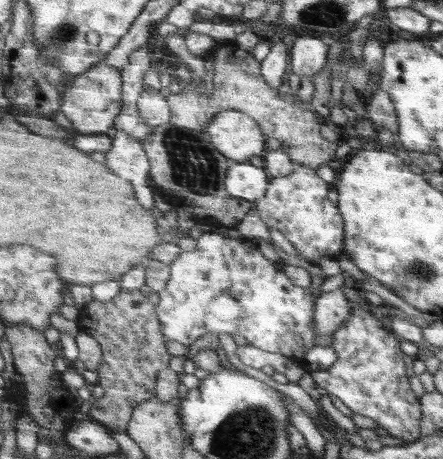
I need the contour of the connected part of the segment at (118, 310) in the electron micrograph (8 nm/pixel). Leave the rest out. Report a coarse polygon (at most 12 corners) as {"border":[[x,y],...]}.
{"border":[[150,285],[82,308],[106,393],[90,418],[127,432],[172,353]]}

